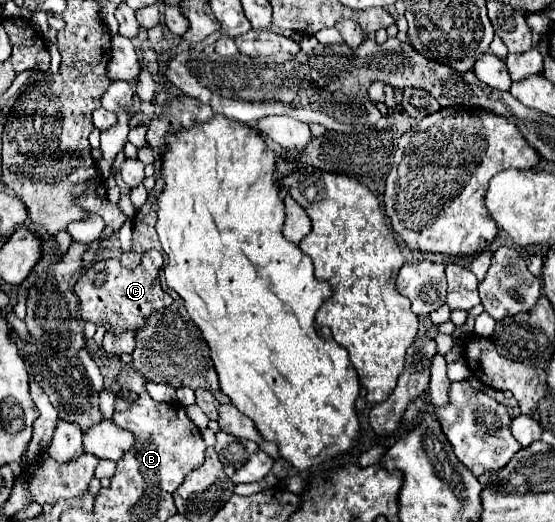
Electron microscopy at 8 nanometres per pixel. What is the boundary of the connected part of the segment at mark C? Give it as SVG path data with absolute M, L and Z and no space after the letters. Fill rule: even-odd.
M157 249L143 253L141 265L133 271L125 269L117 259L93 263L87 269L87 273L83 273L77 279L77 283L73 287L73 291L77 293L77 297L81 301L81 317L95 321L95 323L103 323L107 329L115 329L115 333L121 333L131 327L141 327L145 317L149 317L157 309L169 307L173 303L171 295L161 289L161 279L159 279L161 267L163 267L163 257ZM97 273L107 275L103 285L95 285Z

